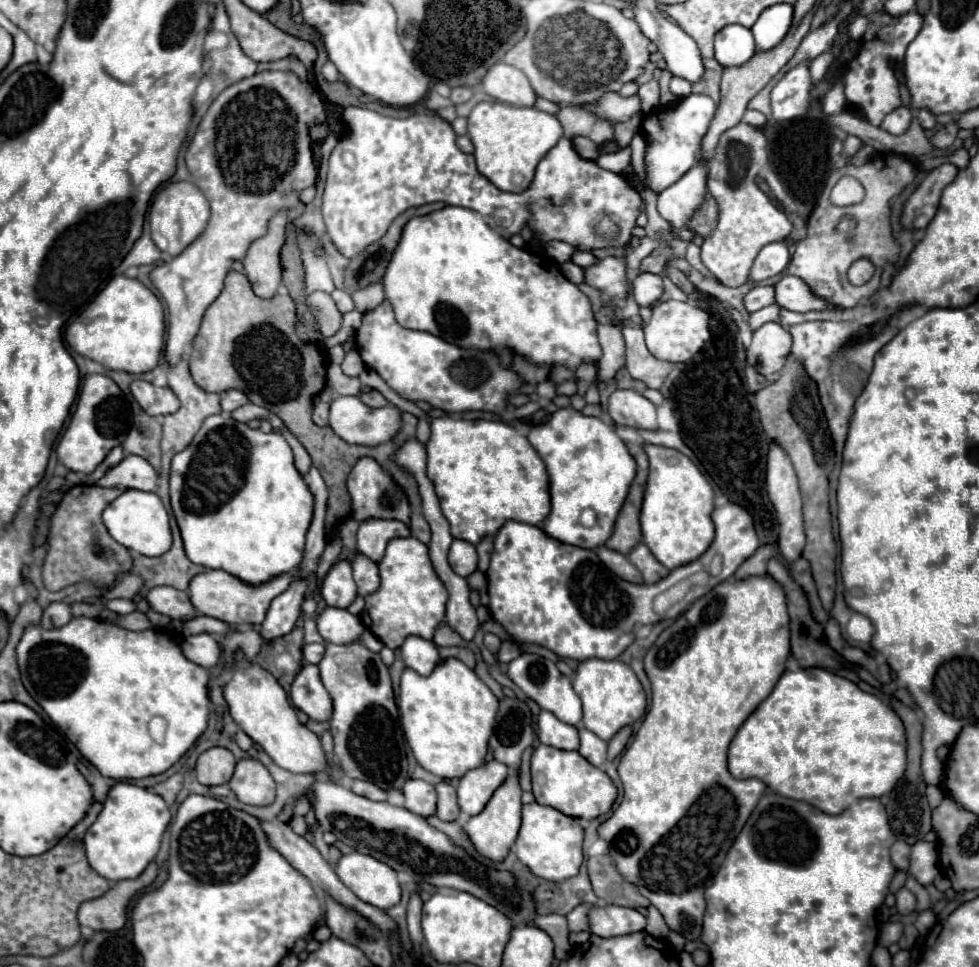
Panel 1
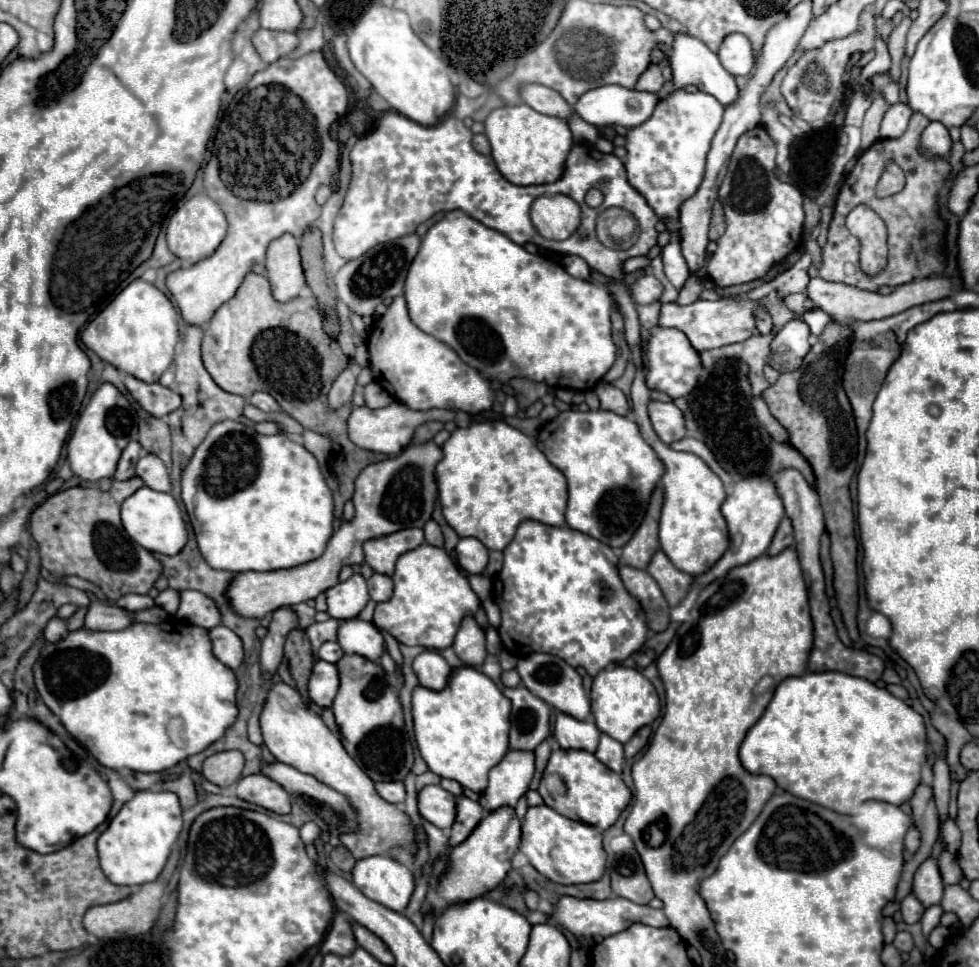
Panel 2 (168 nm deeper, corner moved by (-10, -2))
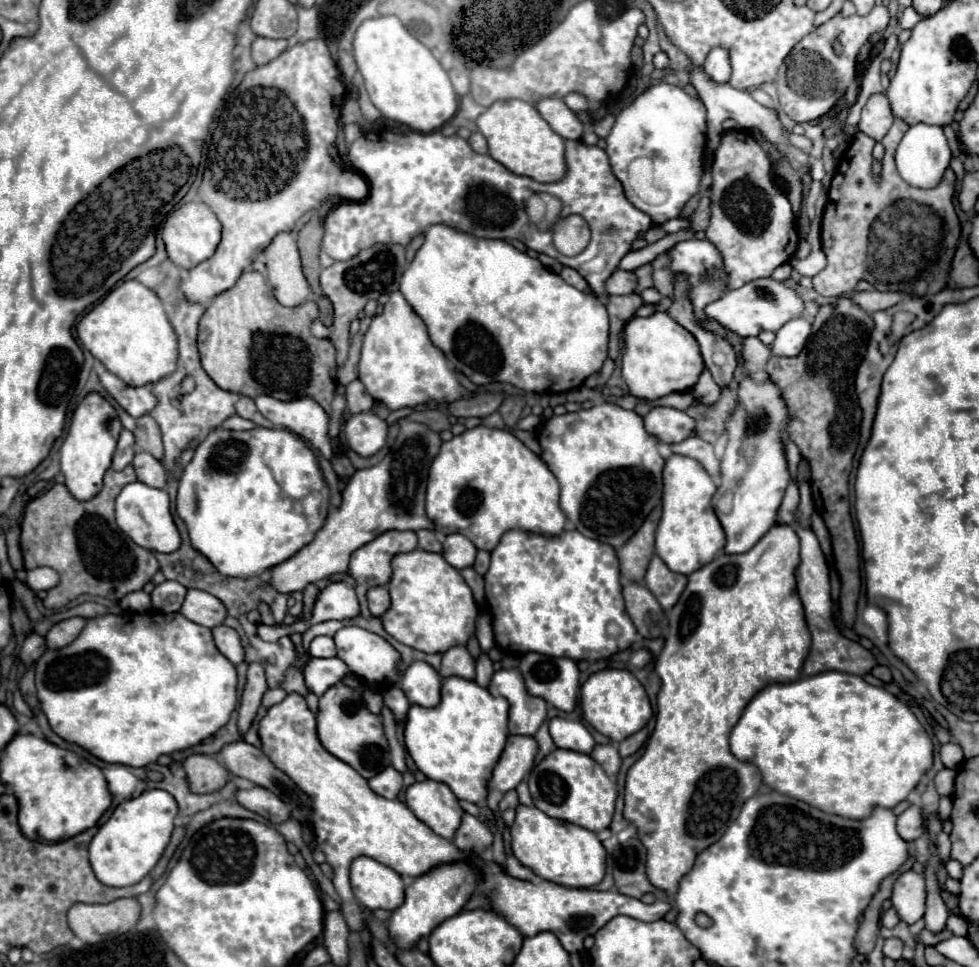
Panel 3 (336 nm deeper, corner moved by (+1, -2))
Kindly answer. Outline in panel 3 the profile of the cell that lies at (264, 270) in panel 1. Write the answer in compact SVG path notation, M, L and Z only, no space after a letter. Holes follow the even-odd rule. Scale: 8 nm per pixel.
M279 233L263 251L267 265L267 281L273 287L277 301L285 307L303 305L311 287L301 269L301 257L293 233Z

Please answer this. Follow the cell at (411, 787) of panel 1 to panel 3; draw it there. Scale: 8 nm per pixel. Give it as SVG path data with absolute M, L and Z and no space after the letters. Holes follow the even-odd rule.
M431 779L409 785L405 803L417 819L445 839L453 839L453 829L461 825L461 813L465 813L453 791L445 783Z

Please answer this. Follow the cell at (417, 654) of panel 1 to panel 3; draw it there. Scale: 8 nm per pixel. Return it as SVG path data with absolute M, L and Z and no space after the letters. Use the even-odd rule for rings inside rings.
M415 661L405 673L399 683L405 697L411 705L421 707L437 707L441 701L441 677L439 673L425 661Z

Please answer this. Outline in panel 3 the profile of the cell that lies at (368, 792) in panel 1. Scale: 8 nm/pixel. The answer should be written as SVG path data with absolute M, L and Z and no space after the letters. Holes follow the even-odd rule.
M387 765L381 773L377 773L377 777L369 779L369 787L385 799L397 799L397 793L401 791L401 785L403 785L401 773L395 771L393 765Z

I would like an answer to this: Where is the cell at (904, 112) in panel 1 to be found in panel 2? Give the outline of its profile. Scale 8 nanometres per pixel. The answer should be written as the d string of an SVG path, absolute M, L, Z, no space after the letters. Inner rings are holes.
M896 103L890 105L890 109L886 111L884 119L882 119L882 127L880 127L880 137L882 139L896 139L904 135L904 129L908 127L908 121L912 117L912 109L904 103Z

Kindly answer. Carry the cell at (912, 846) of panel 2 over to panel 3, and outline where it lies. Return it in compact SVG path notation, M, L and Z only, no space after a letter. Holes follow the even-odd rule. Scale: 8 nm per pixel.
M911 805L909 809L905 809L899 817L897 817L897 831L905 841L915 841L923 835L925 825L923 825L923 811L915 805Z

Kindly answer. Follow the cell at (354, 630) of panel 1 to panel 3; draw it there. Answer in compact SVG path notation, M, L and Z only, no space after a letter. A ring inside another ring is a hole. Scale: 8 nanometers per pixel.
M351 625L351 627L343 627L343 629L339 629L335 633L335 645L337 645L337 657L343 659L347 663L347 667L349 667L349 671L353 675L357 675L359 679L363 679L367 683L377 683L377 685L381 685L385 681L385 687L399 683L397 667L401 663L401 655L383 637L379 637L379 635L375 635L375 633L367 631L367 629Z

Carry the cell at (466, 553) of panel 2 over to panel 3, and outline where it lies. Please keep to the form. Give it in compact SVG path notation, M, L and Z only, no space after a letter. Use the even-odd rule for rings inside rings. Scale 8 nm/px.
M461 533L447 535L443 541L443 557L447 563L451 563L455 569L471 567L477 555L477 547Z

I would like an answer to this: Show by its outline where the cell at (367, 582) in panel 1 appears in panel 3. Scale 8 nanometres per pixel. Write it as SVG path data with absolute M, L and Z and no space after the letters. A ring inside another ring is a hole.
M373 587L373 589L369 589L367 605L369 605L369 611L371 611L373 617L381 617L391 605L391 597L389 597L387 587Z

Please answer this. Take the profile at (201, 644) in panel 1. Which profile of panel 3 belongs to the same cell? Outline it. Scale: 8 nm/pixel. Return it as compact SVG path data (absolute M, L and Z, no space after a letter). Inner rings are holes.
M217 625L213 629L213 637L215 637L215 645L217 649L235 665L243 663L245 659L245 651L241 647L241 639L239 633L227 625Z

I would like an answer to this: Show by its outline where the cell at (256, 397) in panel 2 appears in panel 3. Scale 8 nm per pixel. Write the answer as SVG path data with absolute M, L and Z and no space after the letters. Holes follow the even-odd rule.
M259 395L255 399L257 409L273 425L295 431L297 435L309 439L315 449L321 451L325 459L331 461L331 437L329 437L329 415L311 397L301 397L297 401L277 401L269 395Z

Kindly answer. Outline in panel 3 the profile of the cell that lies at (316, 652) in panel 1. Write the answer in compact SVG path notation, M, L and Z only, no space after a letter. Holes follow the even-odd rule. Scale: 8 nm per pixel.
M315 637L311 641L309 655L311 657L335 657L337 649L335 649L335 643L333 643L333 637Z

